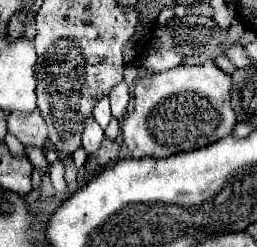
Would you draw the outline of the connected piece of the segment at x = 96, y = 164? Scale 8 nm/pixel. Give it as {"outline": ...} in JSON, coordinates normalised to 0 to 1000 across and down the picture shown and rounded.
{"outline":[[[405,563],[389,611],[374,611],[374,628],[350,628],[350,636],[342,636],[335,676],[342,676],[350,692],[389,692],[389,684],[405,684],[412,668],[451,660],[459,644],[467,644],[467,587],[459,587],[451,571],[436,571],[436,563]]]}

